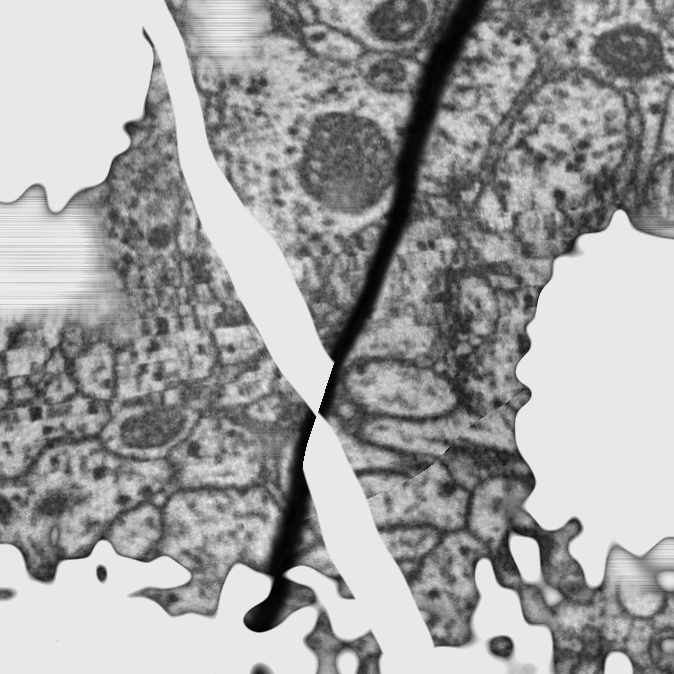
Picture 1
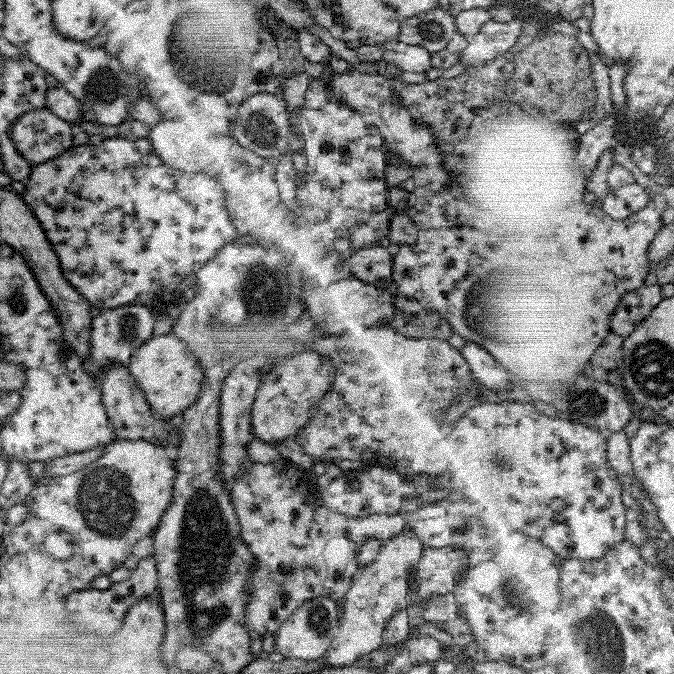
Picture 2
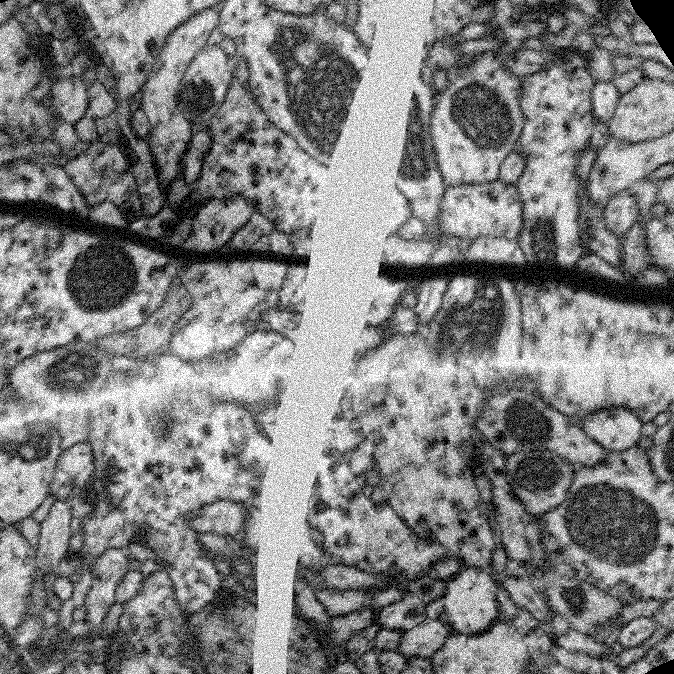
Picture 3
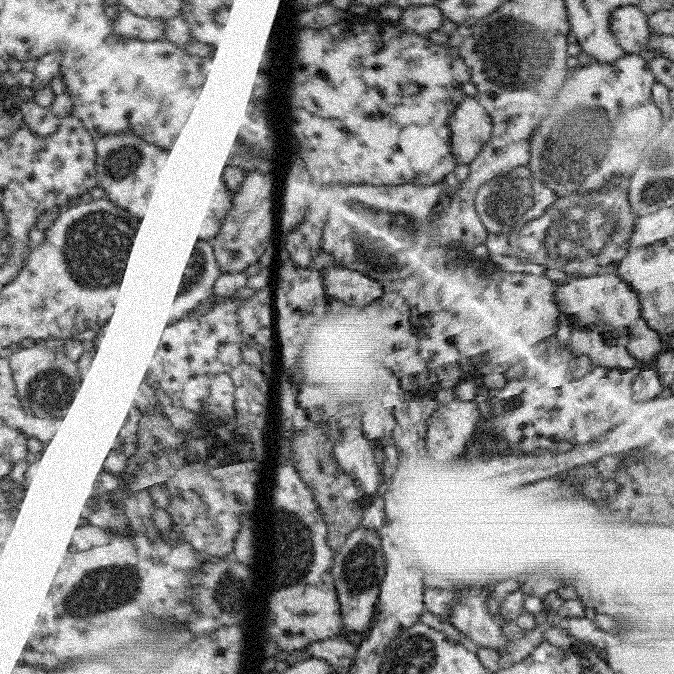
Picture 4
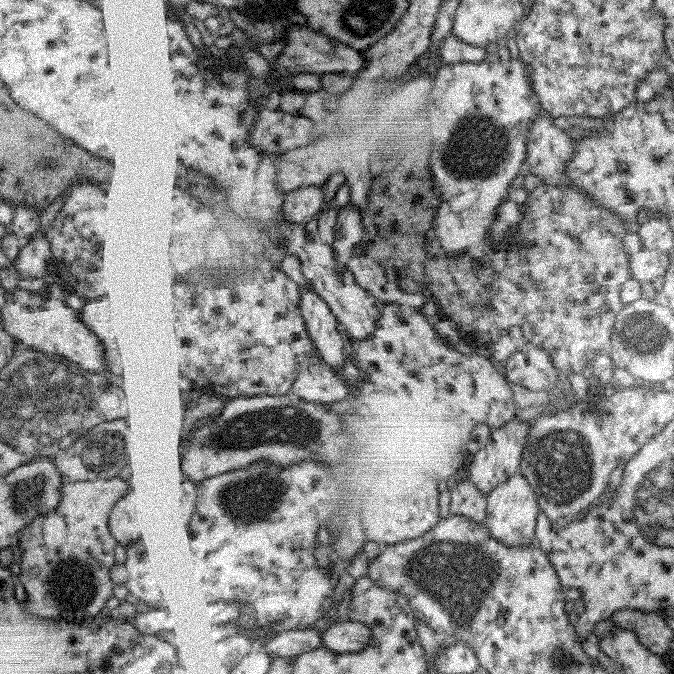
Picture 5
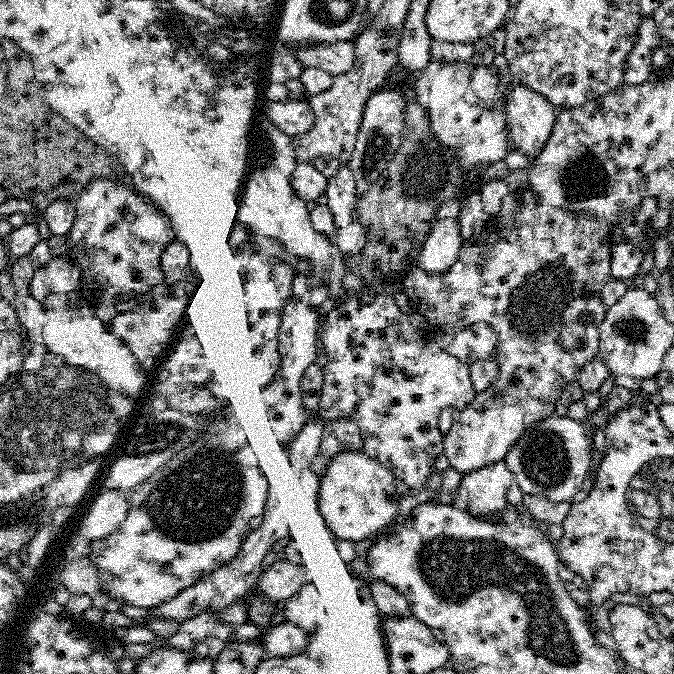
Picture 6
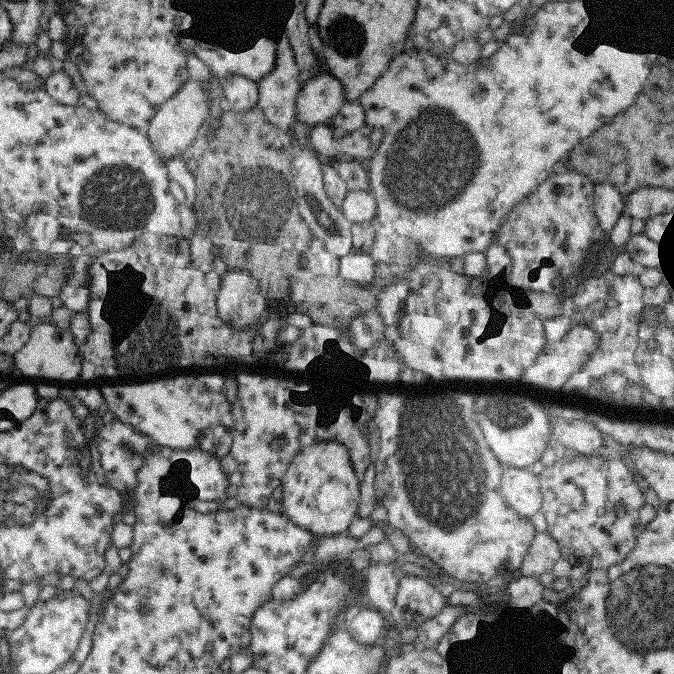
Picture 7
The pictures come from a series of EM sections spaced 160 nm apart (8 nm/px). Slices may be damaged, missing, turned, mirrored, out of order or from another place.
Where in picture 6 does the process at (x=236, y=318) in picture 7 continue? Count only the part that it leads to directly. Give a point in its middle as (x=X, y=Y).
(x=443, y=247)

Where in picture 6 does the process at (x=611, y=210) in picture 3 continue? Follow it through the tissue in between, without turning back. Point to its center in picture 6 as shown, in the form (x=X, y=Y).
(x=283, y=639)

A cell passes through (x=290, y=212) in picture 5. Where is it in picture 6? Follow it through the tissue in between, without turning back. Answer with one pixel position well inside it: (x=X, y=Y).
(x=308, y=183)

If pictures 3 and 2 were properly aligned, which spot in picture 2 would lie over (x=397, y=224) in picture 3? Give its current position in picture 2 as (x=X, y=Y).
(x=246, y=452)

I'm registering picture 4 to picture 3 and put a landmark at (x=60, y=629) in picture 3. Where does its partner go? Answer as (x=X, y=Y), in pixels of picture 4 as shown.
(x=603, y=667)

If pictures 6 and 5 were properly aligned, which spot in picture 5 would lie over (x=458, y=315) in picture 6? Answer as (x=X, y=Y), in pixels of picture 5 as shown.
(x=479, y=322)

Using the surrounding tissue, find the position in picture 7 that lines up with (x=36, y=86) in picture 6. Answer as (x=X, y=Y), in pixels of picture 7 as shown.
(x=642, y=89)

